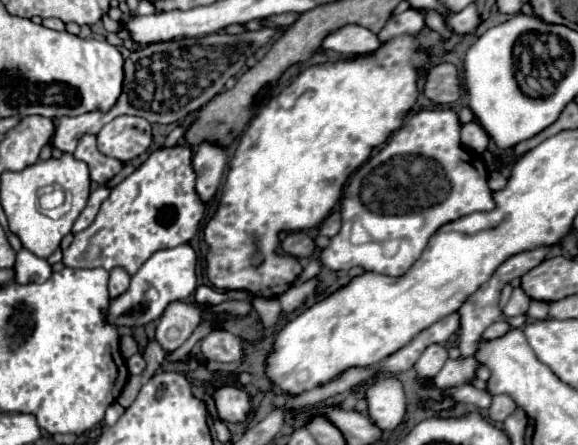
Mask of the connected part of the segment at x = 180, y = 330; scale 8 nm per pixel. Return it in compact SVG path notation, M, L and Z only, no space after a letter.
M172 301L156 327L156 341L166 349L174 351L178 349L196 329L196 325L202 321L202 313L196 305L184 303L184 301Z

